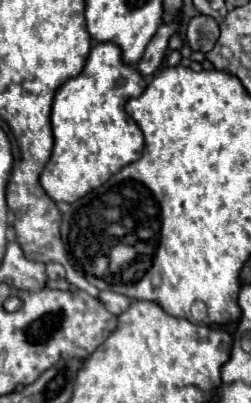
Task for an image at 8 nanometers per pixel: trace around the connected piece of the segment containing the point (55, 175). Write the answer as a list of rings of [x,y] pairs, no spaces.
[[[98,43],[90,49],[82,73],[68,79],[56,91],[52,103],[54,149],[40,175],[40,185],[54,203],[78,201],[92,189],[104,185],[124,165],[140,159],[144,135],[128,119],[124,105],[130,97],[144,91],[144,83],[144,77],[134,65],[128,67],[122,63],[120,49],[114,43]]]

